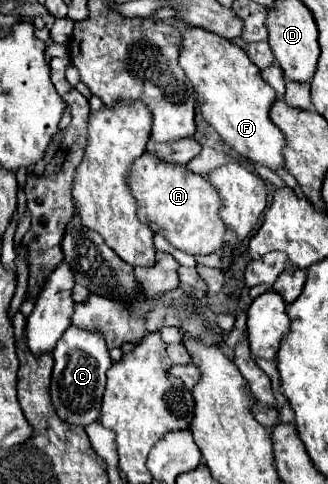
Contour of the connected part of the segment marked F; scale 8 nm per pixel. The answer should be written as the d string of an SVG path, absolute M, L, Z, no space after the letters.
M185 28L181 32L179 64L193 84L203 118L239 156L265 164L271 170L283 166L283 132L269 120L269 110L277 98L275 90L263 82L259 68L239 44L203 28Z

